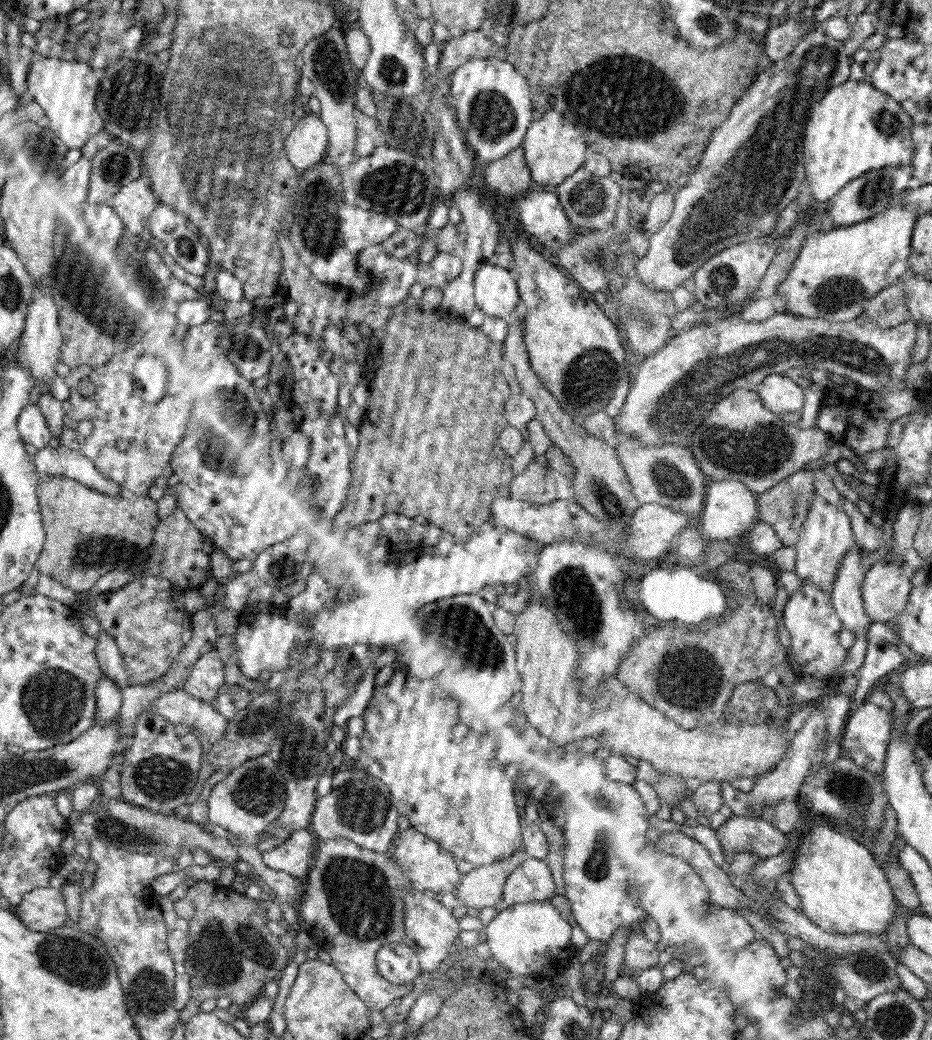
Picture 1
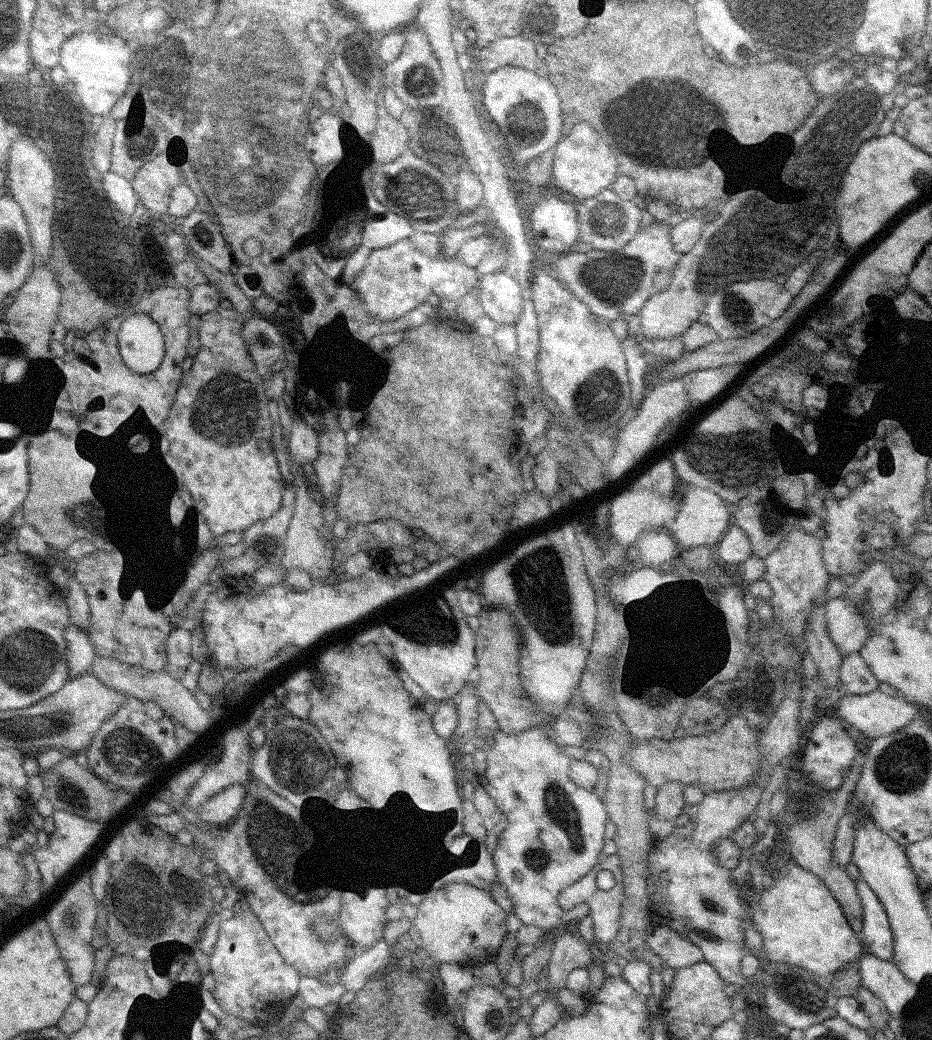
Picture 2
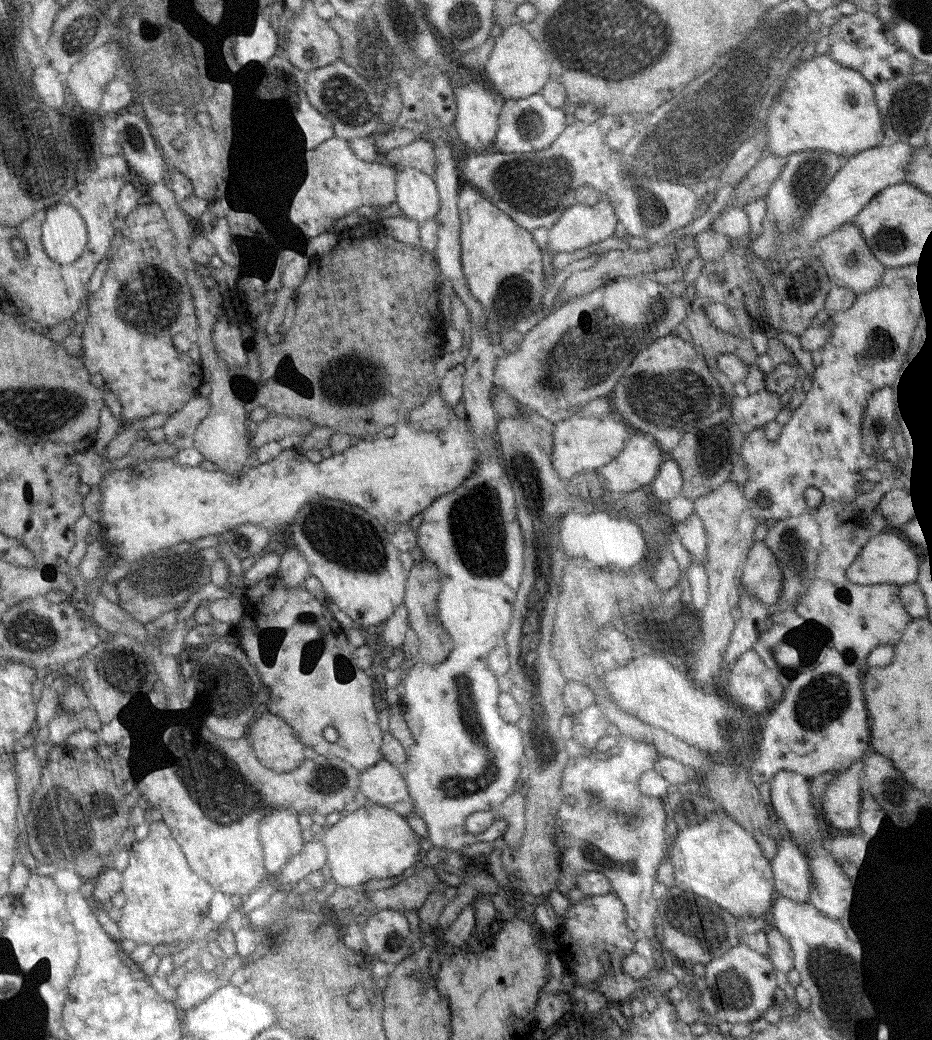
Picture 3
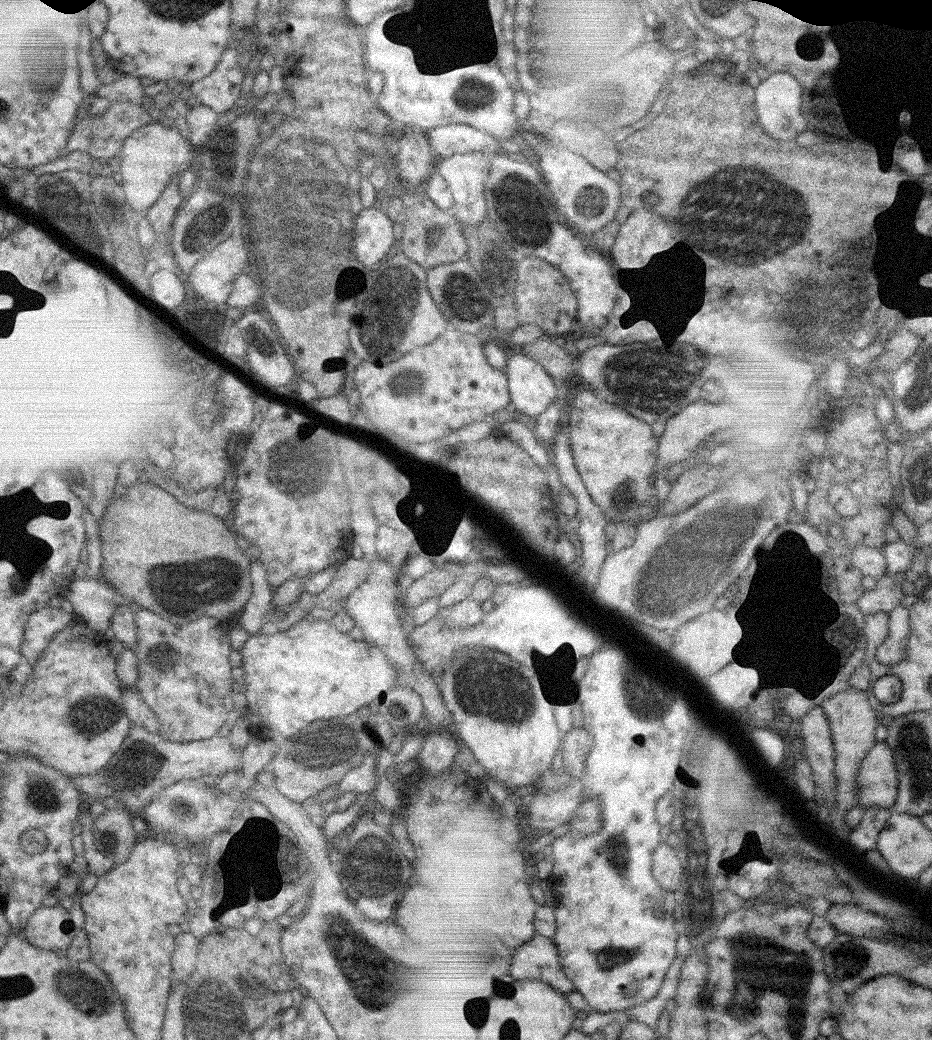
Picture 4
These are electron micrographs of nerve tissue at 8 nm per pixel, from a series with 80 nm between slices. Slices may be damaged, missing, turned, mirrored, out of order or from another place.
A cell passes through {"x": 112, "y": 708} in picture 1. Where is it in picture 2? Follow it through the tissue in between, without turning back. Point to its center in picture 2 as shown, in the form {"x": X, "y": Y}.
{"x": 80, "y": 654}

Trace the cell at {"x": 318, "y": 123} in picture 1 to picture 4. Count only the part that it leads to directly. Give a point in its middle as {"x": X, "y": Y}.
{"x": 374, "y": 237}

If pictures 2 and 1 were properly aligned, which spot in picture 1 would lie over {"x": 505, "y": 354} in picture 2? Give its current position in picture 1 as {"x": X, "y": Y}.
{"x": 494, "y": 341}

